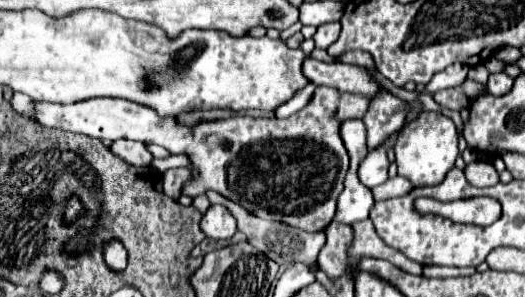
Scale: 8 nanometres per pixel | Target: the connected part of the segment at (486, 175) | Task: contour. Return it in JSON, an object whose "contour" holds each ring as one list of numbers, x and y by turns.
{"contour":[[475,161,465,167,465,177,475,187,491,187,499,183,499,173,489,161]]}

